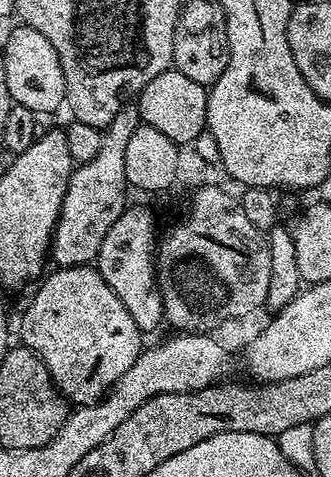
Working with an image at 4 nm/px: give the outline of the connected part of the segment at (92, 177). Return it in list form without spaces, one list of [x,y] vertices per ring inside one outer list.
[[[128,104],[113,116],[113,120],[103,131],[101,149],[93,160],[80,162],[71,171],[71,179],[61,204],[59,219],[55,225],[55,235],[51,238],[50,261],[56,267],[86,266],[94,263],[99,256],[101,240],[105,232],[117,224],[128,205],[127,177],[125,176],[125,147],[133,132],[141,125],[138,105]]]

